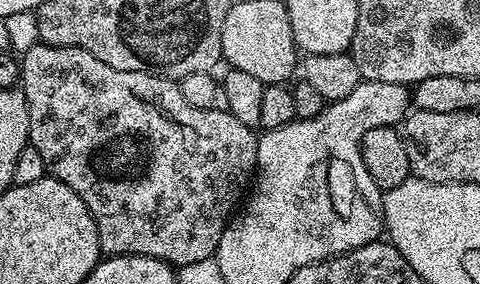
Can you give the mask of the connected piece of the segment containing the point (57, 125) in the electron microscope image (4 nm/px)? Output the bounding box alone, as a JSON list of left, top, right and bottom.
[20,43,258,267]

